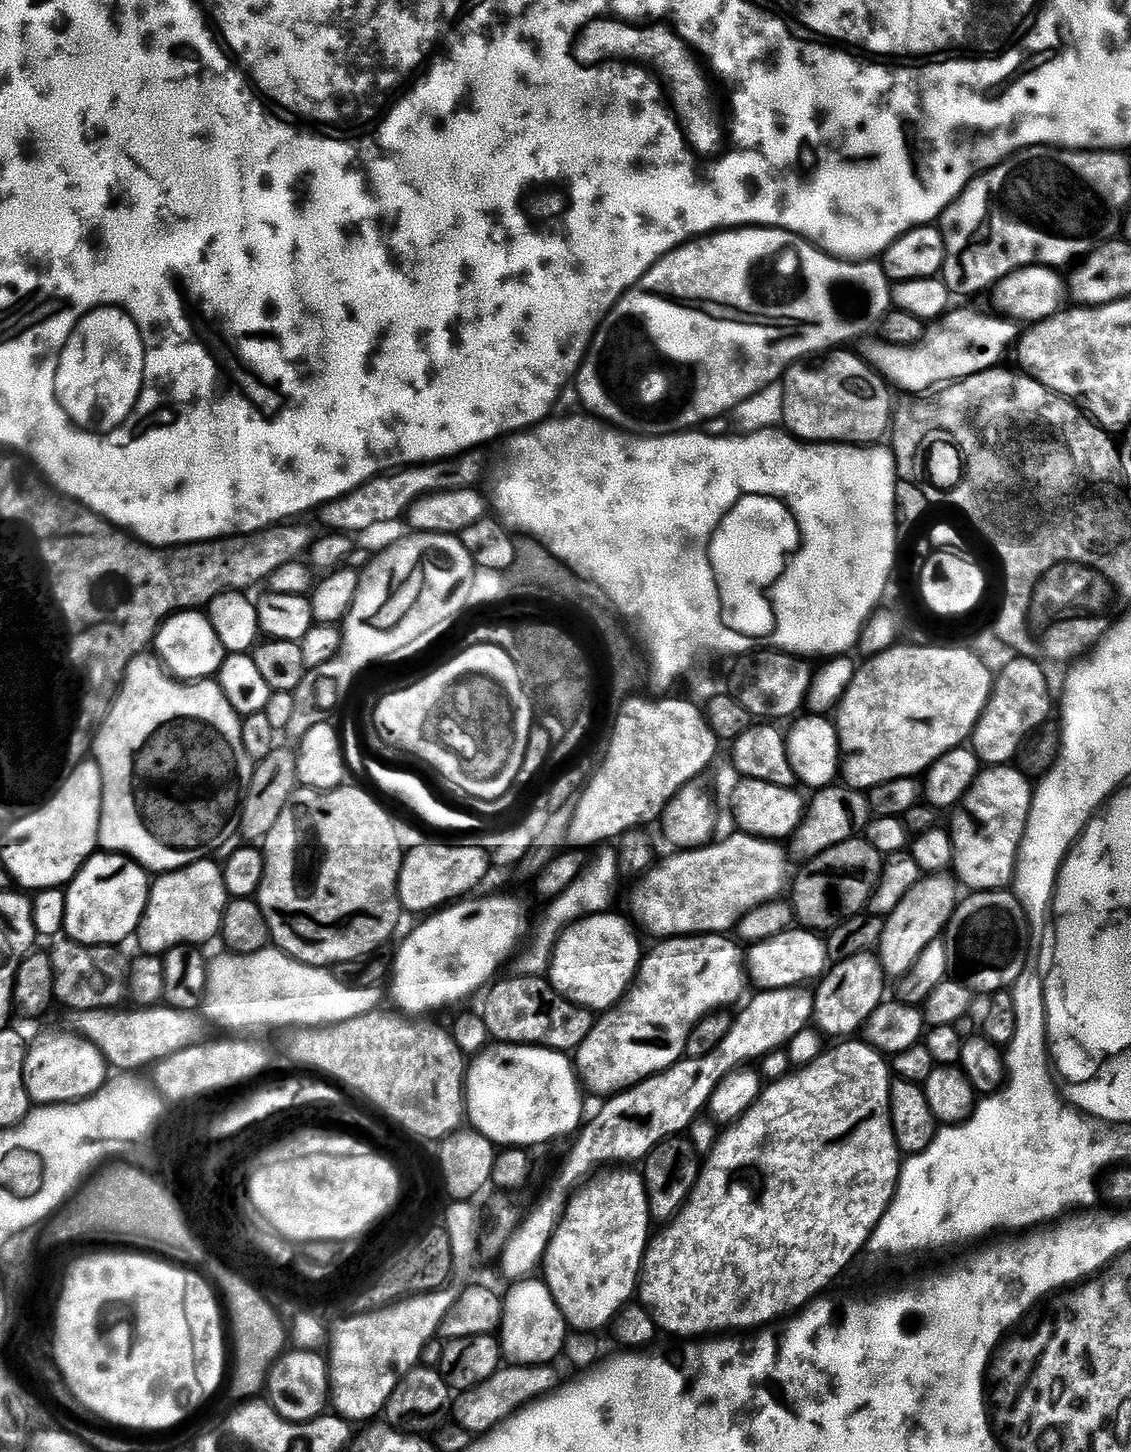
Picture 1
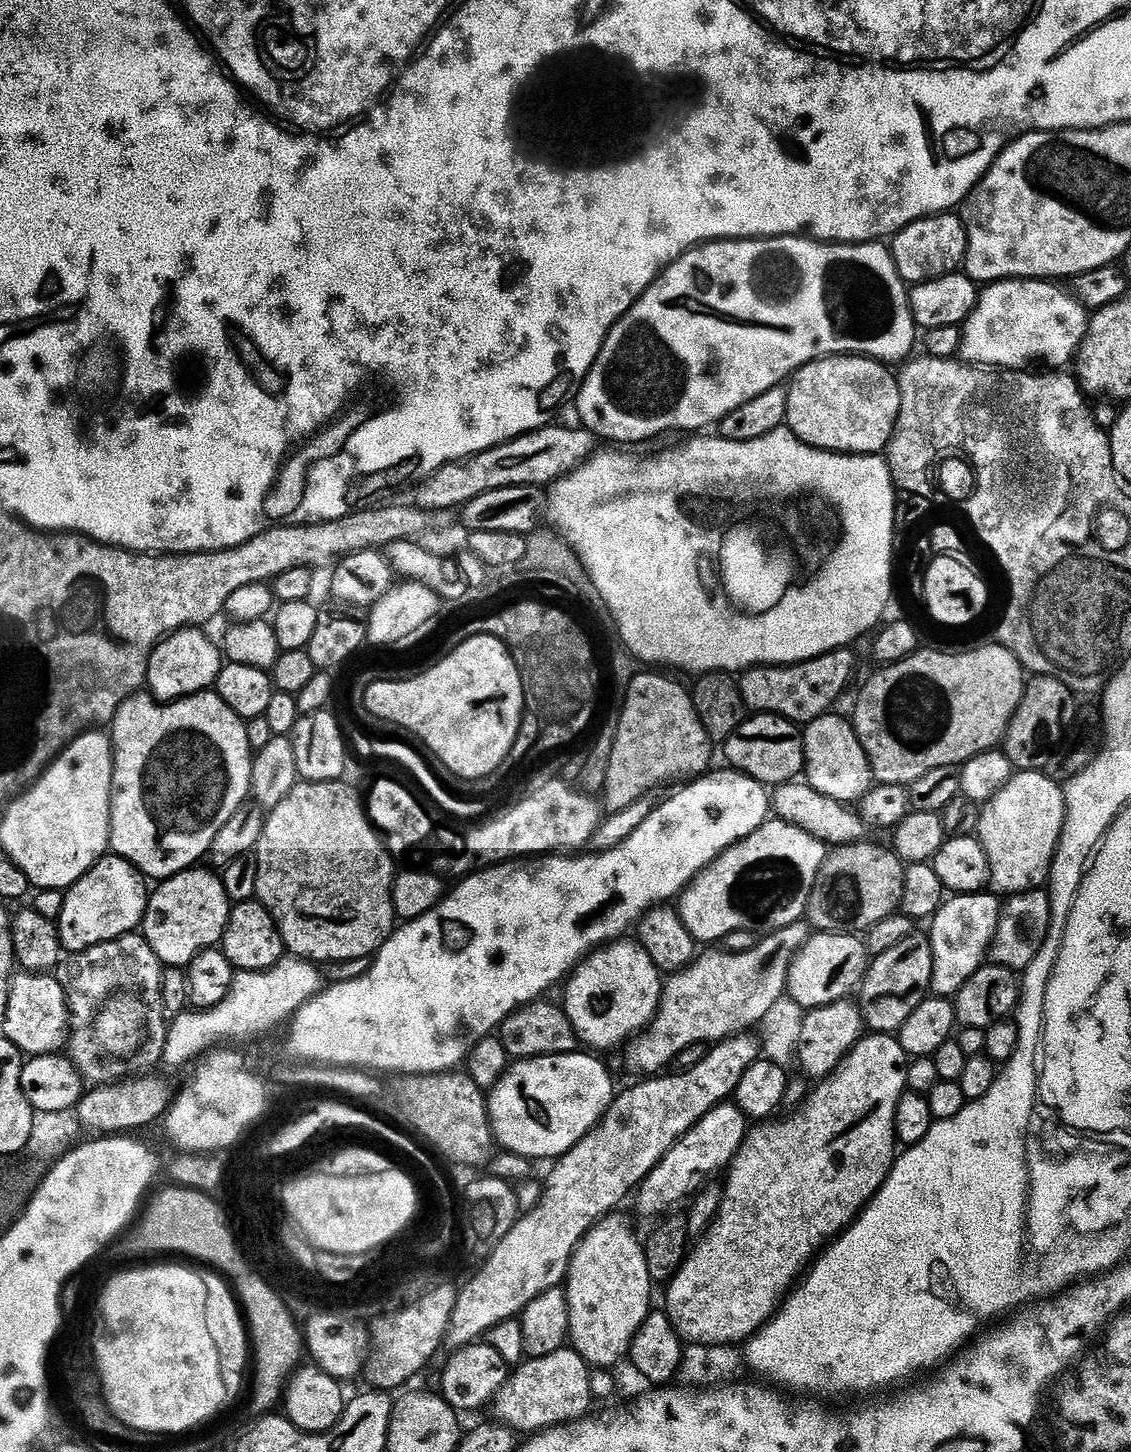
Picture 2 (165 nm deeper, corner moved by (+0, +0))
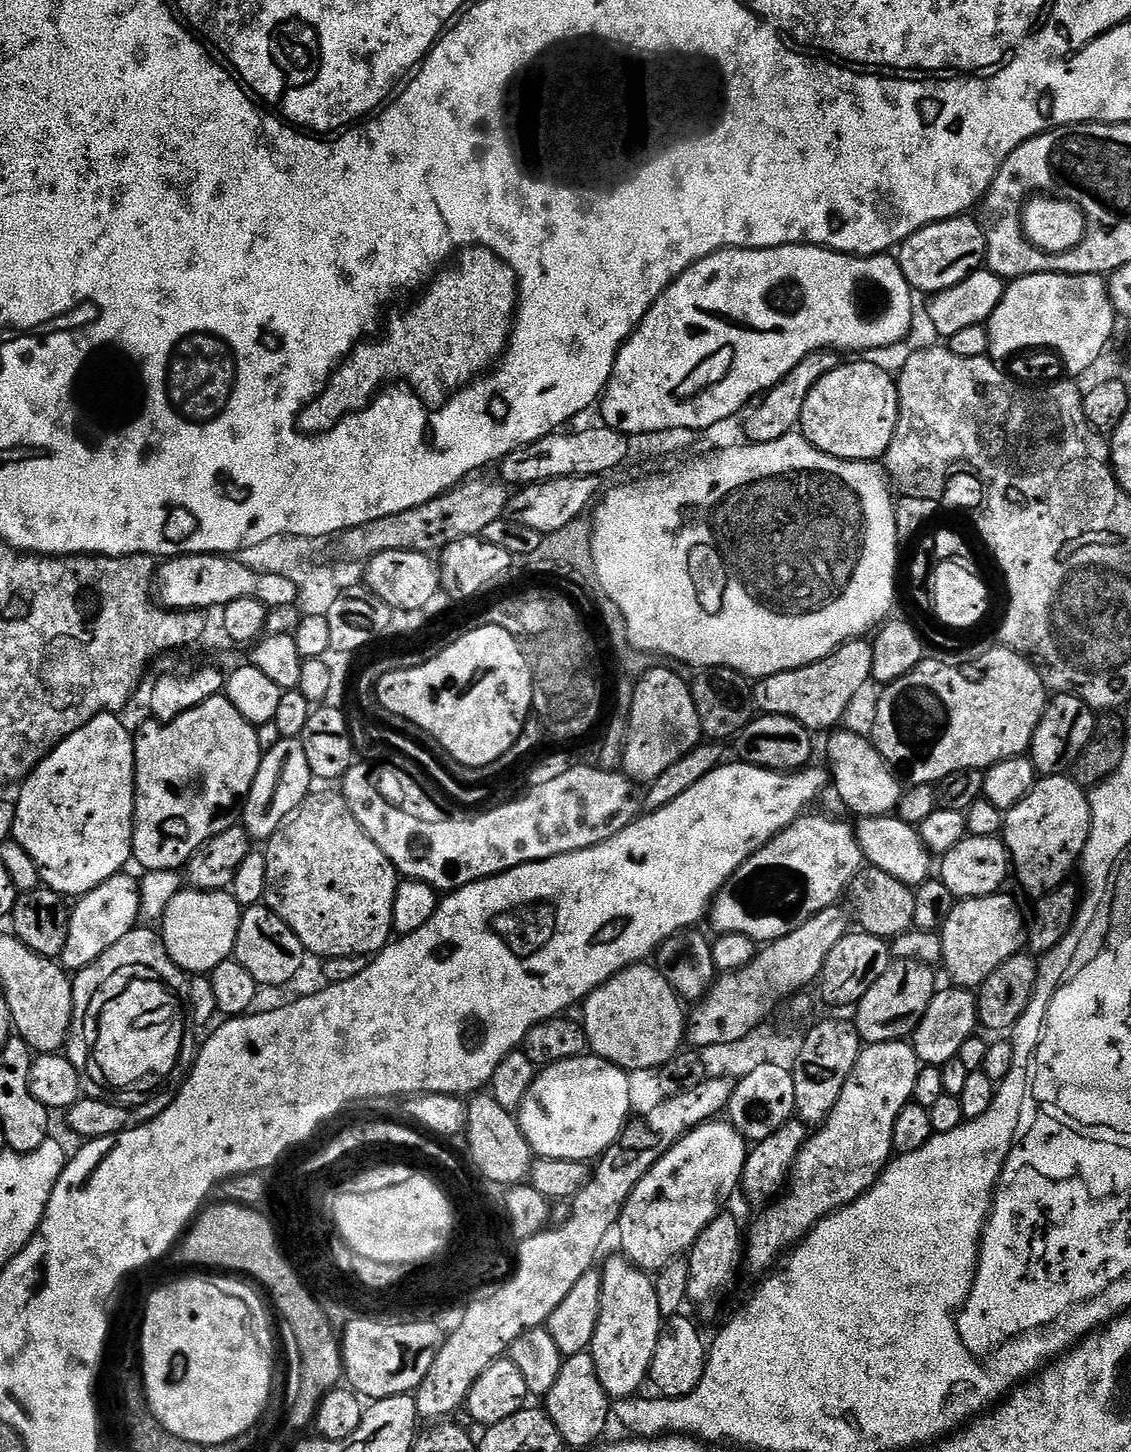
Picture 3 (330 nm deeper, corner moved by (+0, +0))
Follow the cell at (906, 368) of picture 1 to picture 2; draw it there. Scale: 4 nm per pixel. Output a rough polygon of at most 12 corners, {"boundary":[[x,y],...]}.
{"boundary":[[997,280],[962,325],[959,359],[1073,363],[1089,309],[1047,280]]}

